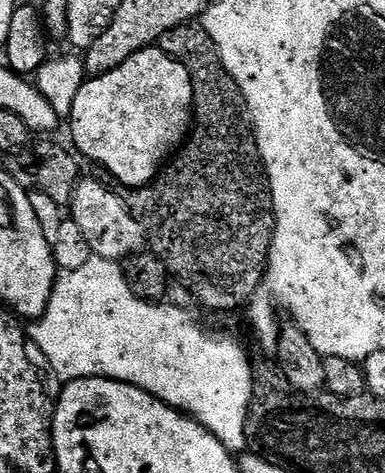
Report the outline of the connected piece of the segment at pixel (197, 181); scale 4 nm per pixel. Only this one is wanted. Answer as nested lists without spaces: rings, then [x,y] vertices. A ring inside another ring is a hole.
[[[199,22],[170,29],[170,33],[160,38],[158,46],[192,72],[192,82],[197,88],[204,87],[204,107],[197,106],[194,111],[195,126],[204,127],[204,147],[185,146],[184,155],[177,154],[145,187],[129,190],[123,201],[144,226],[147,242],[167,265],[169,276],[173,280],[181,279],[185,289],[198,302],[216,311],[232,311],[244,302],[245,306],[261,290],[276,232],[272,191],[268,188],[268,175],[256,148],[256,133],[248,113],[248,102],[246,97],[242,97],[242,89],[238,89],[234,77],[226,73],[218,49],[214,41],[210,41],[210,33],[206,33]]]

